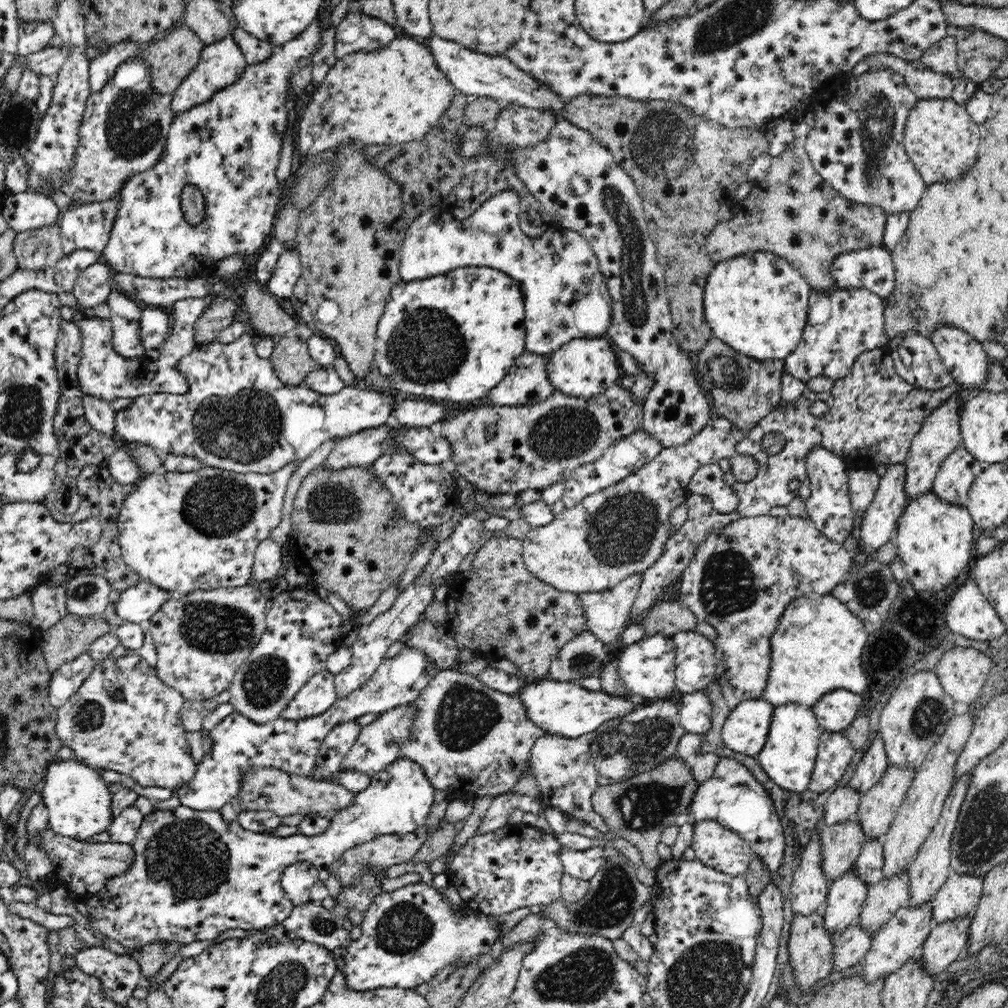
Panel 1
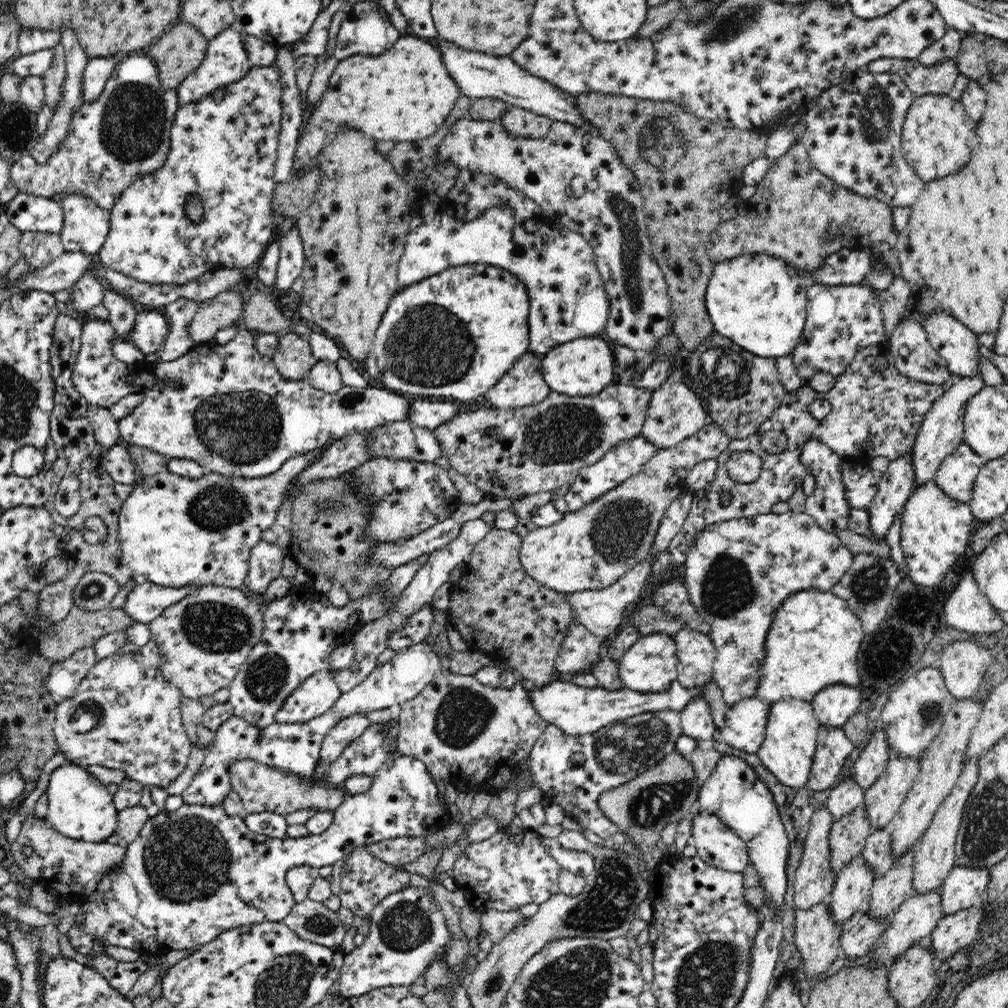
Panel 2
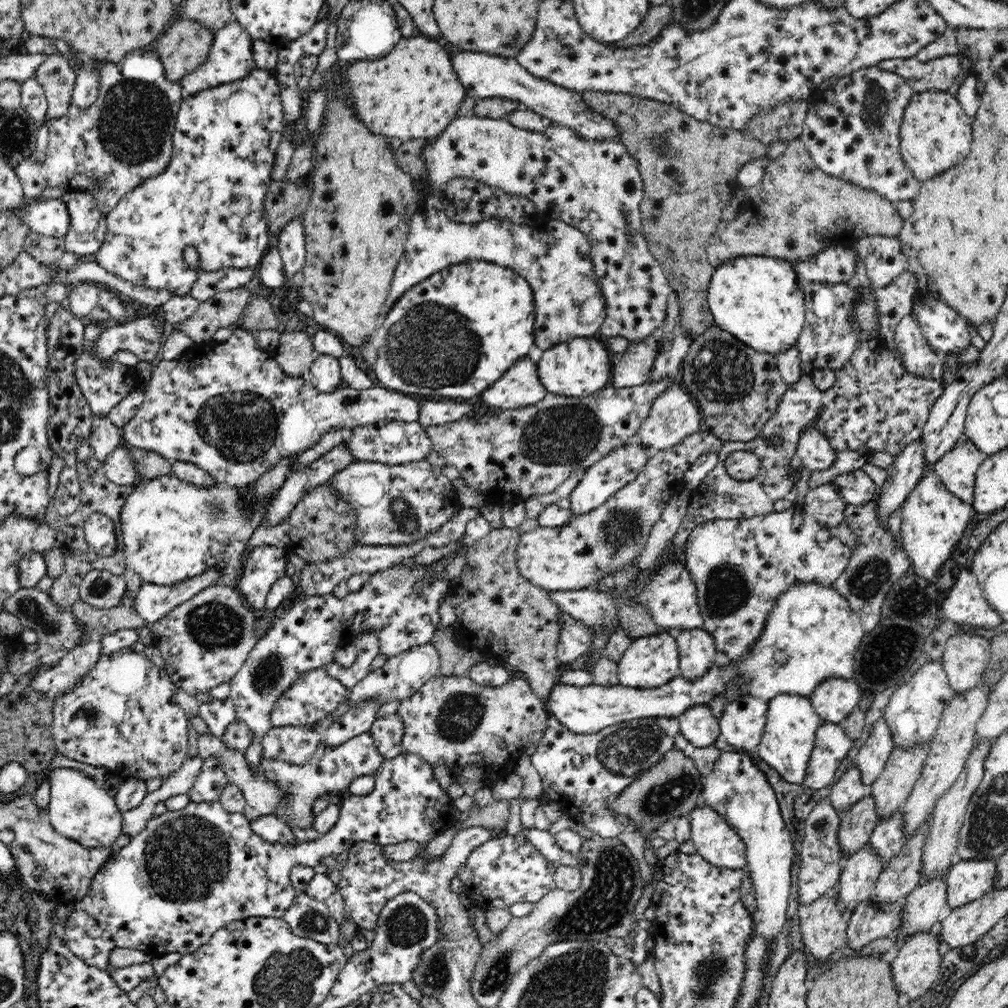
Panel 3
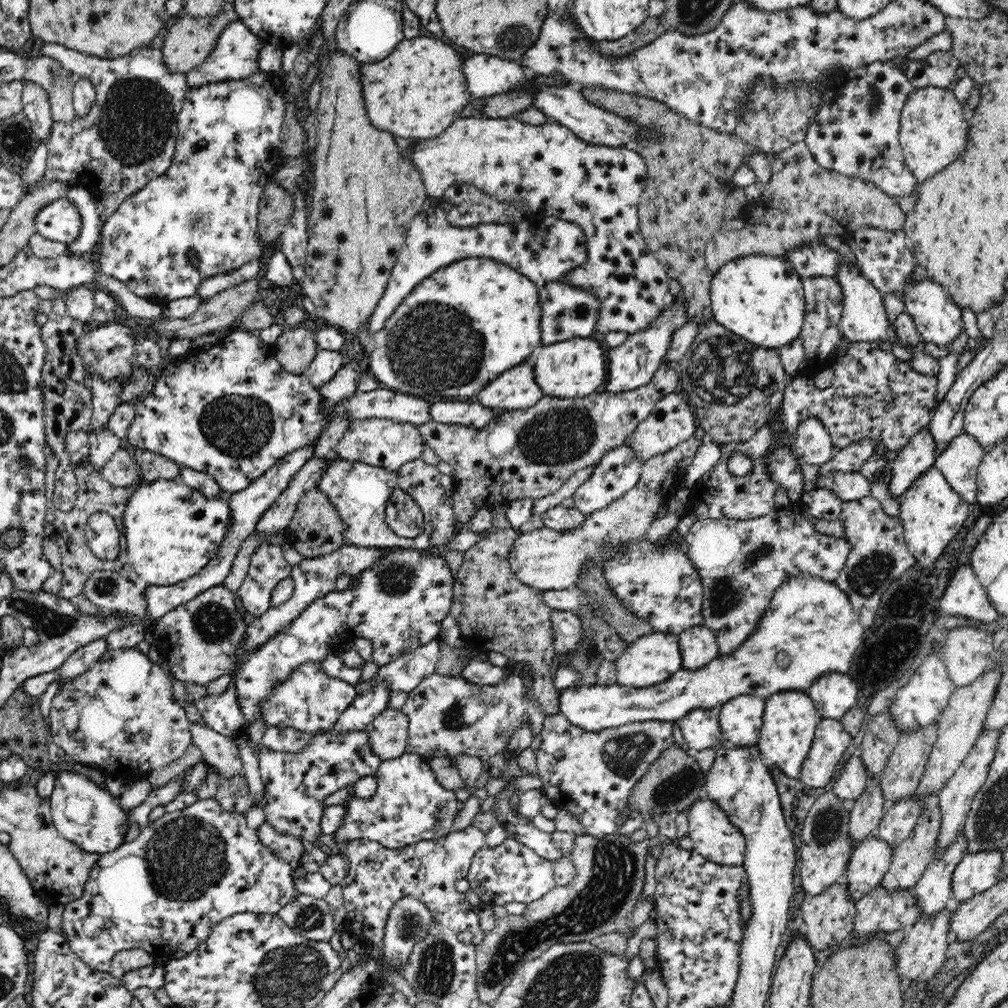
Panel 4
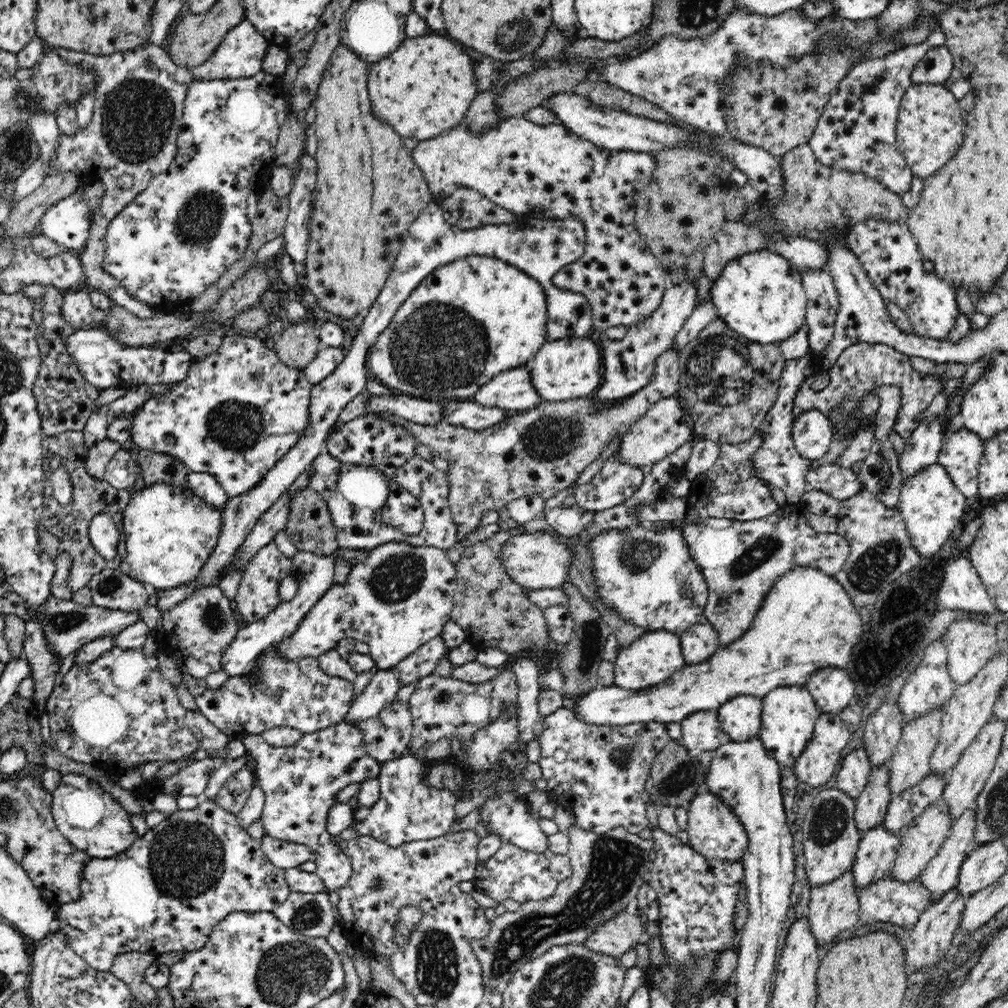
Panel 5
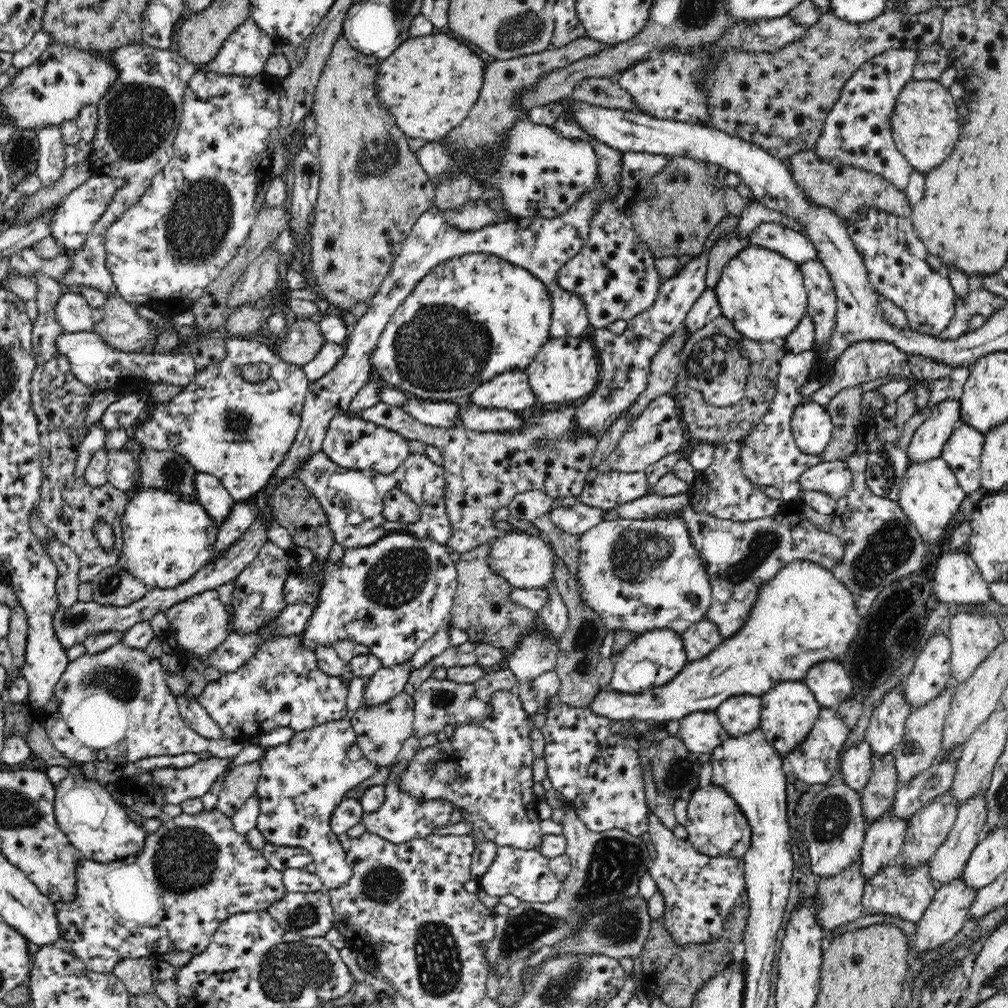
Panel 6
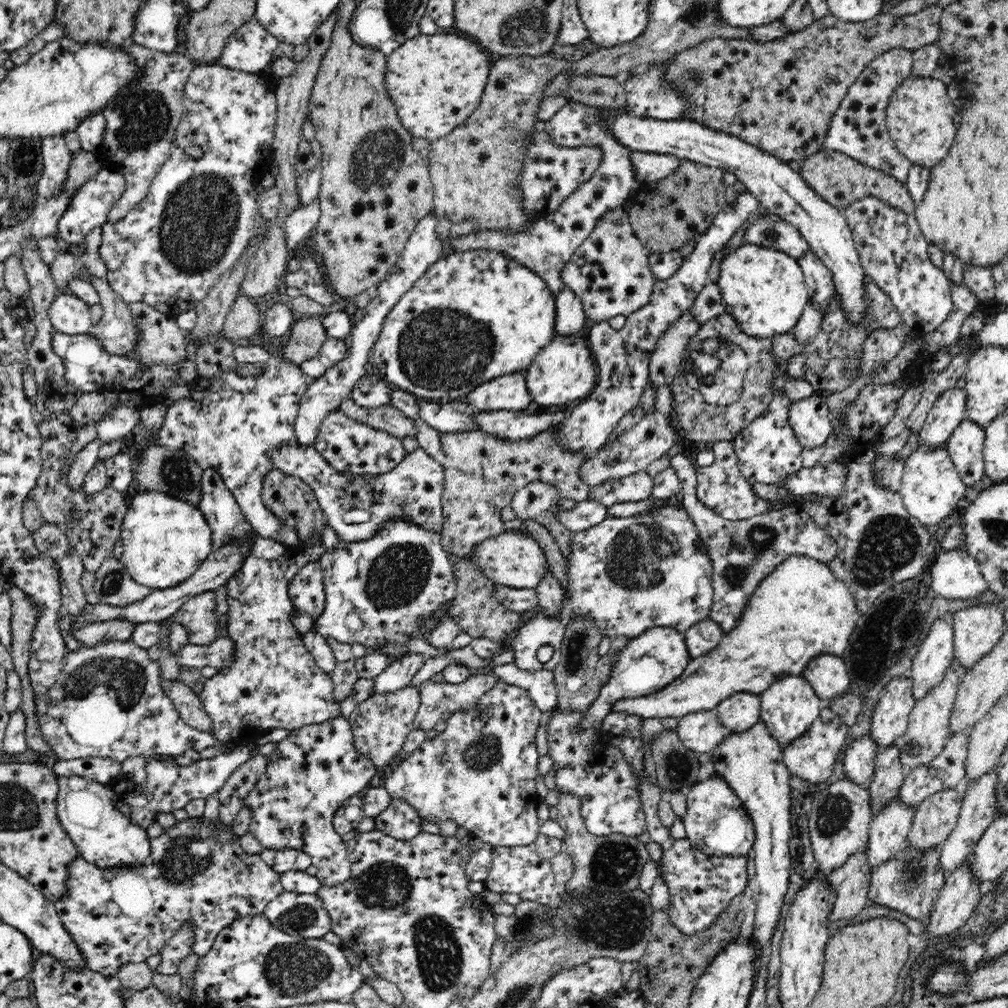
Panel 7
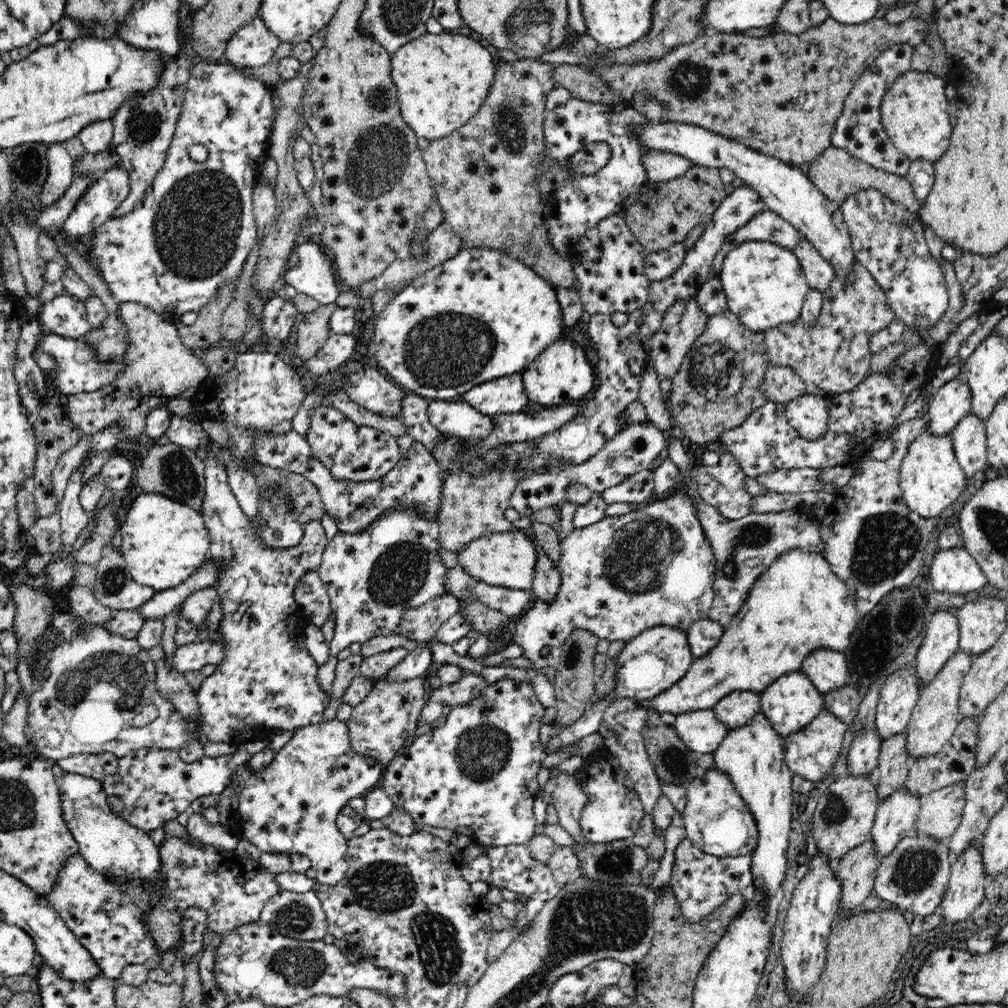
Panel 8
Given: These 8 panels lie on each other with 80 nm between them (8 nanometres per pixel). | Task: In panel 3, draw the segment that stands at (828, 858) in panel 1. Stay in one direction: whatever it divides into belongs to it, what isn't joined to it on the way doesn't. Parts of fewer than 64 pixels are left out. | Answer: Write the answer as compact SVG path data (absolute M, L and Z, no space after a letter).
M872 795L852 805L852 808L839 814L840 828L838 828L838 845L843 859L865 848L869 842L870 835L876 828L876 811L874 811L874 799Z

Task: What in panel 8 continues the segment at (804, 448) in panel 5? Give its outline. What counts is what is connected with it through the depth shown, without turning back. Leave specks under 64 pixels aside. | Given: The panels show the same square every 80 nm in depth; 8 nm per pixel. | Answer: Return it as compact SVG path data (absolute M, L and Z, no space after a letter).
M806 393L786 403L786 417L801 438L822 440L828 434L829 399Z

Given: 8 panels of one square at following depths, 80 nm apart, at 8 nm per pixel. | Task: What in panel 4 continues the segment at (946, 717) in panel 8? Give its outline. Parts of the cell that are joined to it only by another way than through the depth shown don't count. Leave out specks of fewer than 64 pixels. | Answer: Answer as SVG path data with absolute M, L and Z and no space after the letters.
M932 723L925 729L920 729L910 734L906 733L899 737L898 744L889 756L886 768L884 768L878 778L878 785L880 785L882 797L884 797L886 809L915 792L936 742L936 730L937 725Z

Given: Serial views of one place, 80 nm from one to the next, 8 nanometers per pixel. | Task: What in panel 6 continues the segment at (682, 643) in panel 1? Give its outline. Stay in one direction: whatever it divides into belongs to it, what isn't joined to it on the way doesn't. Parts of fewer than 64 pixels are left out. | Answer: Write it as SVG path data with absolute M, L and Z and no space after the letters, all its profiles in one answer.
M708 620L691 624L680 635L689 663L705 658L725 641L718 627Z

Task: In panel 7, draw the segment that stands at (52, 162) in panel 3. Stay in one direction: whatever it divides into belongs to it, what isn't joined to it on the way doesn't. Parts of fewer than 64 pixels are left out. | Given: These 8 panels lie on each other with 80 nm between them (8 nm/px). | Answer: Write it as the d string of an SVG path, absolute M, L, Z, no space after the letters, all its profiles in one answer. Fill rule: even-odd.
M133 43L120 49L134 61L136 80L128 82L101 110L106 119L106 130L96 155L102 161L103 168L118 172L126 180L124 192L114 202L104 223L121 221L146 198L156 174L170 156L175 132L185 110L185 86L196 67L190 56L175 51L160 52ZM102 225L93 228L85 238L86 247L83 253L71 250L66 254L59 254L51 264L51 273L56 286L65 290L67 284L74 279L88 281L94 277L107 278L107 266L101 259L99 248L102 237Z

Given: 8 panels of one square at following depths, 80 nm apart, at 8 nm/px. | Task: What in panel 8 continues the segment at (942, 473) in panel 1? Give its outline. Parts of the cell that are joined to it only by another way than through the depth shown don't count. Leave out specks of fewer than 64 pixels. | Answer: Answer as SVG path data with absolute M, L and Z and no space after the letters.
M970 413L951 430L954 457L966 480L986 468L987 431L985 421Z

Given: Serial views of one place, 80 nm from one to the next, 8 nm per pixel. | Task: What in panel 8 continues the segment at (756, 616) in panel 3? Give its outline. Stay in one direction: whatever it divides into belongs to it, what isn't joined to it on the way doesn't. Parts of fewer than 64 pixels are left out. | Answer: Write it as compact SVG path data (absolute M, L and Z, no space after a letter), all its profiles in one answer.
M648 358L642 386L640 386L639 402L642 402L645 407L647 419L659 424L659 427L663 428L664 433L667 434L668 443L670 444L668 444L665 455L678 467L678 472L683 482L682 490L686 492L688 499L695 506L697 518L700 525L702 525L704 535L706 535L708 542L710 542L710 547L712 547L712 552L716 559L713 582L715 598L713 599L712 608L709 610L709 619L727 629L732 619L738 614L740 607L746 602L756 580L768 570L768 567L780 555L792 549L800 549L822 555L825 558L822 532L820 532L820 529L818 530L816 520L810 518L810 512L808 512L808 520L804 518L804 514L800 514L796 510L768 512L767 514L752 513L738 520L729 520L721 516L712 506L706 504L696 491L697 482L693 477L695 468L692 467L690 458L684 451L679 438L675 436L676 430L673 426L674 421L669 410L668 400L665 400L662 391L660 391L659 385L661 381L654 370L654 365Z

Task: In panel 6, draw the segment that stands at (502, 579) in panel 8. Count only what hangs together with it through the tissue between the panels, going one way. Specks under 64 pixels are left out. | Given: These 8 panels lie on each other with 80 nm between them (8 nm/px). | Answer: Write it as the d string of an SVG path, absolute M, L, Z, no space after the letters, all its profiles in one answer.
M511 531L498 536L491 544L489 563L514 589L544 589L553 584L555 562L559 557L548 540L539 534Z

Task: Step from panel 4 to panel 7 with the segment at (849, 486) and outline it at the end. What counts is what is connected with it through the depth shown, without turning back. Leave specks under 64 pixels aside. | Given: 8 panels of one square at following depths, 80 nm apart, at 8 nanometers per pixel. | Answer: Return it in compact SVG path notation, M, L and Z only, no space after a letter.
M832 461L812 468L801 468L785 478L784 490L800 497L820 494L836 498L845 487L847 468L845 461Z

